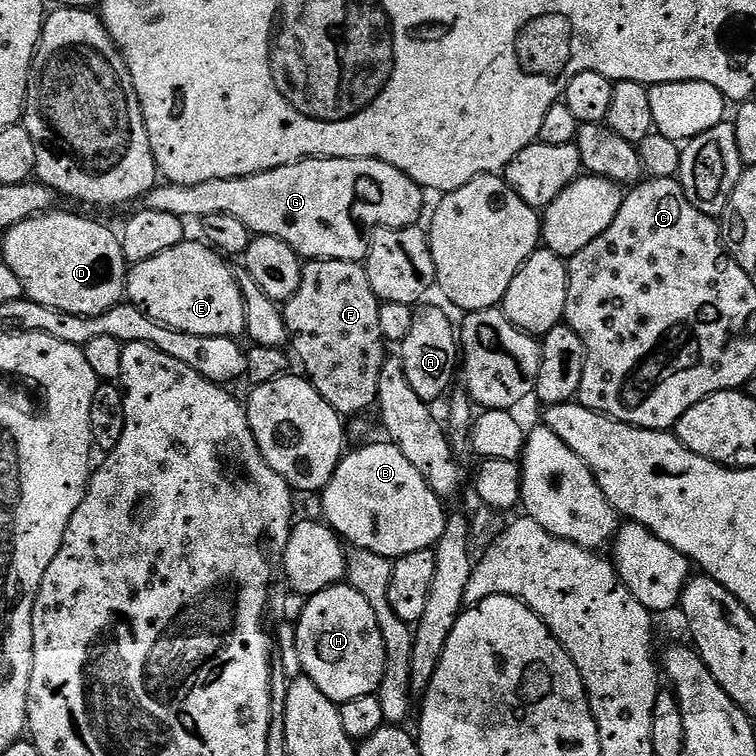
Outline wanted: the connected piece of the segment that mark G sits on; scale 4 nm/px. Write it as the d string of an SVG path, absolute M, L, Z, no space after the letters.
M299 160L297 164L282 166L262 174L243 176L242 178L222 178L214 182L200 182L198 186L178 186L177 184L164 182L143 197L142 204L143 207L150 210L162 210L166 214L174 214L188 222L191 222L191 220L203 222L210 214L230 214L230 218L238 218L238 222L246 225L249 232L257 236L273 236L282 242L286 242L286 246L293 248L305 261L355 260L360 262L368 255L368 235L375 232L377 228L411 228L419 221L416 219L424 212L424 196L426 197L425 189L419 188L411 178L402 174L402 170L398 170L381 160Z

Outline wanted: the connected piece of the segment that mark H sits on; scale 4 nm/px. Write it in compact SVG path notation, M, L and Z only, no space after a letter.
M341 582L307 597L305 610L295 625L302 673L312 679L314 686L318 686L318 690L322 690L326 698L339 706L350 702L350 698L371 696L377 691L383 680L385 667L382 633L378 628L374 610L358 589L352 588L347 582Z

